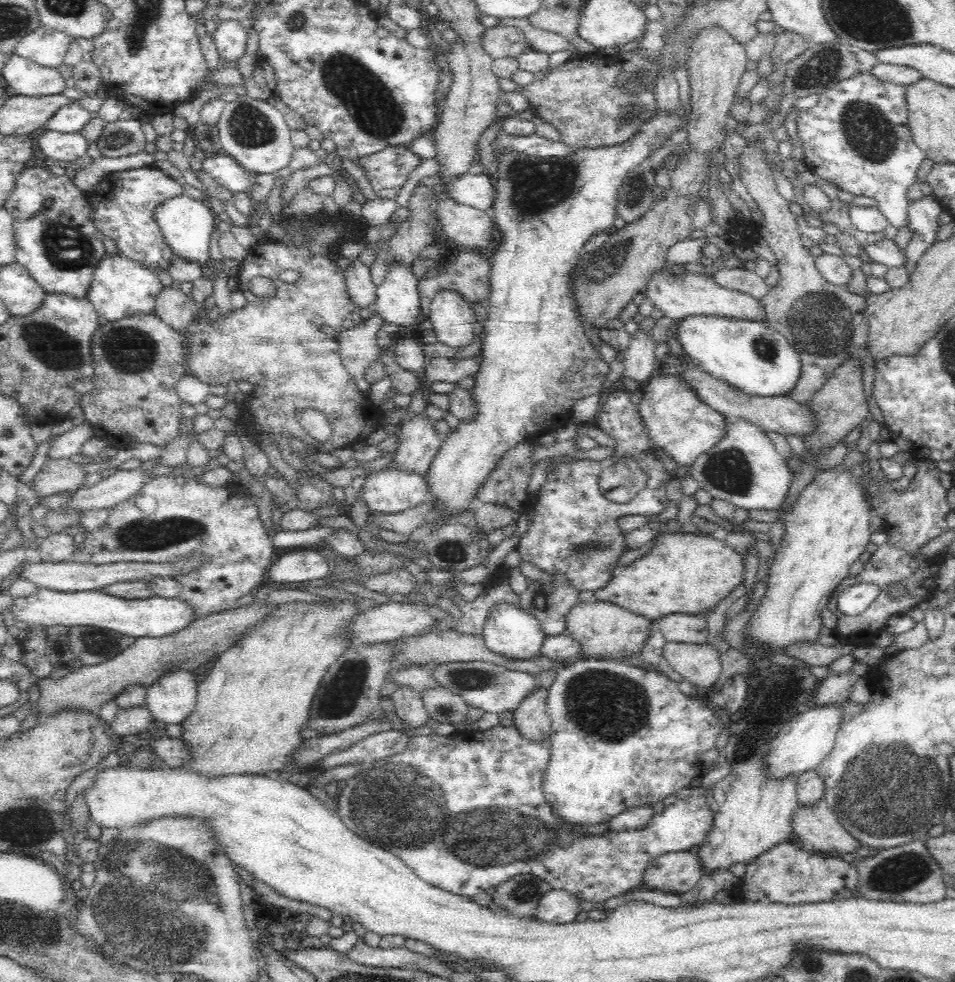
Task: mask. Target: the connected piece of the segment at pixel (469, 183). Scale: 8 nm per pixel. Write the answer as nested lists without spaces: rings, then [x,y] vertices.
[[[464,173],[445,184],[446,193],[458,204],[491,213],[495,200],[493,177],[486,174]]]

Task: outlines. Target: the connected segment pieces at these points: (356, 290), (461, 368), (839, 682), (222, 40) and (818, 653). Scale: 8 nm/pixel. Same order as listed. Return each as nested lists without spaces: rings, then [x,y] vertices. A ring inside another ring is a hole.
[[[361,261],[353,263],[344,272],[349,297],[358,307],[374,304],[377,297],[377,286],[372,283],[370,268]]]
[[[428,358],[425,360],[424,373],[430,384],[436,381],[457,383],[466,376],[476,374],[481,358]]]
[[[854,658],[852,672],[828,675],[826,680],[820,682],[812,698],[812,706],[822,708],[828,704],[842,703],[848,700],[852,686],[860,677],[868,677],[869,671],[870,665]]]
[[[239,20],[218,21],[213,38],[221,60],[220,66],[228,67],[223,58],[237,61],[238,58],[244,55],[248,35]]]
[[[818,639],[804,643],[794,643],[785,648],[787,658],[804,661],[811,666],[824,666],[834,662],[837,658],[849,654],[854,650],[852,644],[824,645]]]

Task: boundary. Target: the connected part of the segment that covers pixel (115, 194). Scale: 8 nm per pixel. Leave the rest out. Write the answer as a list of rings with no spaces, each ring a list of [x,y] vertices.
[[[154,164],[112,172],[104,178],[101,185],[87,192],[86,196],[91,207],[91,218],[96,229],[103,235],[115,240],[121,256],[144,264],[145,268],[157,272],[166,270],[172,264],[175,252],[166,242],[160,227],[154,221],[154,212],[166,200],[183,194],[183,188],[171,176],[162,172]]]

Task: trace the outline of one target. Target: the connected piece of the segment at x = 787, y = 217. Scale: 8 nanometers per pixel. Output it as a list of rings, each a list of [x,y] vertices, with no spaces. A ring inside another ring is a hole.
[[[756,141],[747,144],[736,161],[739,178],[764,215],[760,235],[776,255],[781,277],[778,285],[770,287],[759,302],[764,304],[765,324],[780,332],[802,361],[798,382],[786,395],[796,402],[808,403],[844,360],[864,354],[869,330],[866,303],[862,296],[828,283],[820,275],[814,263],[815,258],[801,244],[798,218],[790,212],[790,202],[778,193],[774,173],[764,153],[764,145]]]

